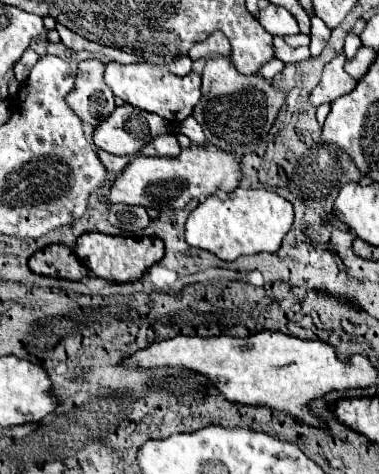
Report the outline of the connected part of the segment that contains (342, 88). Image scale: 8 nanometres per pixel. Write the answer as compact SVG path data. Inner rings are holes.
M339 53L331 63L327 63L327 67L323 69L323 77L321 77L319 85L313 89L313 93L309 97L315 107L319 107L323 103L331 103L337 97L347 95L355 89L357 81L349 73L345 73L343 65L345 65L343 53Z

